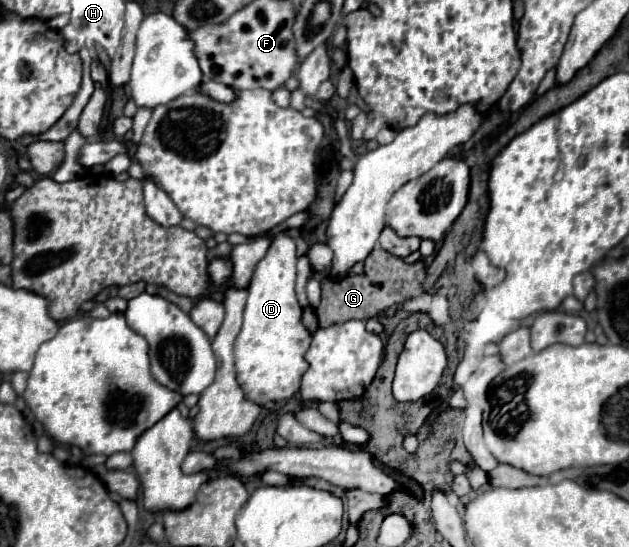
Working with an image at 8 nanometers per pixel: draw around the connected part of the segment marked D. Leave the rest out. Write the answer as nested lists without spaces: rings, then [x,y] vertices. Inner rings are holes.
[[[279,231],[271,239],[271,247],[265,257],[257,263],[249,283],[243,329],[235,341],[235,369],[247,399],[259,405],[291,399],[299,391],[301,377],[309,369],[305,353],[313,335],[301,321],[303,309],[295,297],[295,263],[295,241],[287,231]]]

